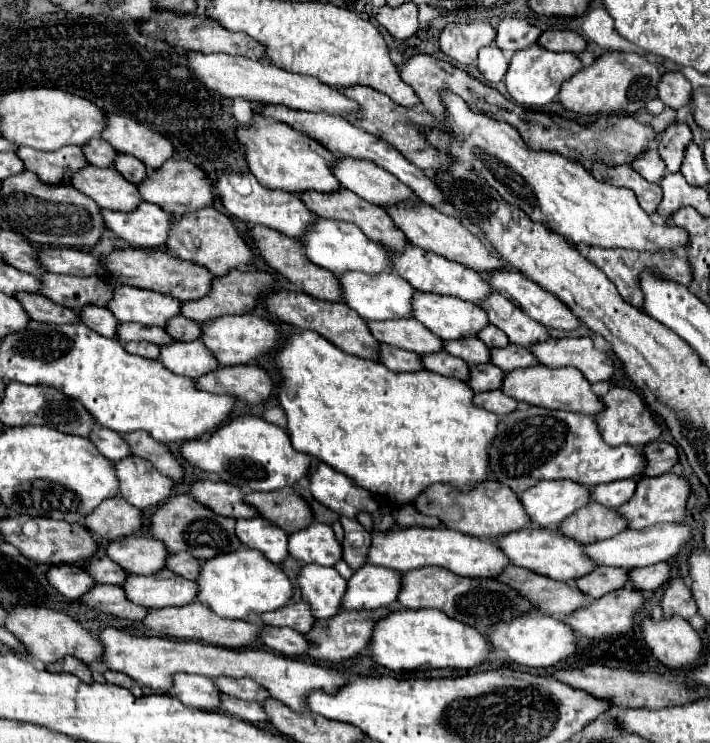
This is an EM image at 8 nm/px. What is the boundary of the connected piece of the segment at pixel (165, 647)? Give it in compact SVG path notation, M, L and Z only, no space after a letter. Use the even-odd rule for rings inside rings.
M102 629L98 639L104 645L104 657L102 657L104 667L126 673L138 685L150 687L158 693L168 693L168 689L172 687L172 677L176 673L196 673L196 675L204 675L210 679L214 679L214 677L232 677L232 679L250 677L256 683L260 683L262 687L266 687L274 699L278 699L292 711L304 713L304 711L308 711L306 697L312 691L336 693L348 681L344 677L344 673L340 673L336 669L290 659L290 657L276 655L276 653L262 651L262 649L234 651L234 649L206 645L200 641L170 641L170 639L162 639L162 637L136 637L126 631L118 631L118 629Z

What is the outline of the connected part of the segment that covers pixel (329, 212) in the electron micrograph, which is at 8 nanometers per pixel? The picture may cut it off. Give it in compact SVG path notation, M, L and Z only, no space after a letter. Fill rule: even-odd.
M344 189L342 191L334 191L334 195L318 195L318 191L306 191L306 195L298 195L302 199L302 203L318 217L326 217L326 219L338 219L338 221L348 221L354 223L356 227L362 229L362 233L368 239L374 239L374 243L382 243L384 247L392 247L392 249L400 249L404 243L408 243L408 239L404 239L404 233L394 227L392 219L388 217L388 213L380 207L380 205L370 205L368 201L360 199L358 195L354 195L352 191Z

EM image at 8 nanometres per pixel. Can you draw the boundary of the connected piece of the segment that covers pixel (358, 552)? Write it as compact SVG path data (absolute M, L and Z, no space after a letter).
M340 517L340 523L344 527L344 543L342 543L344 555L342 557L352 569L358 569L366 561L366 553L370 547L370 533L356 519Z

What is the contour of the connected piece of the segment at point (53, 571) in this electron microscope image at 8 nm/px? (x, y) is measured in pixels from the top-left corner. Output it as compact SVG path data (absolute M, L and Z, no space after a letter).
M54 565L46 571L46 579L68 599L78 599L96 585L96 581L90 579L90 575L78 565Z

